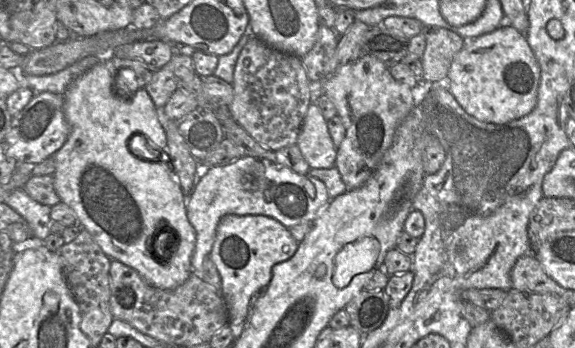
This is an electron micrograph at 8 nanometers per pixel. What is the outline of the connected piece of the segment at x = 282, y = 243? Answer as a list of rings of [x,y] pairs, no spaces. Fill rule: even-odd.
[[[228,214],[221,218],[210,258],[221,277],[220,293],[232,328],[240,328],[244,324],[250,311],[251,295],[266,288],[272,277],[272,267],[291,258],[298,243],[288,228],[268,216]]]

